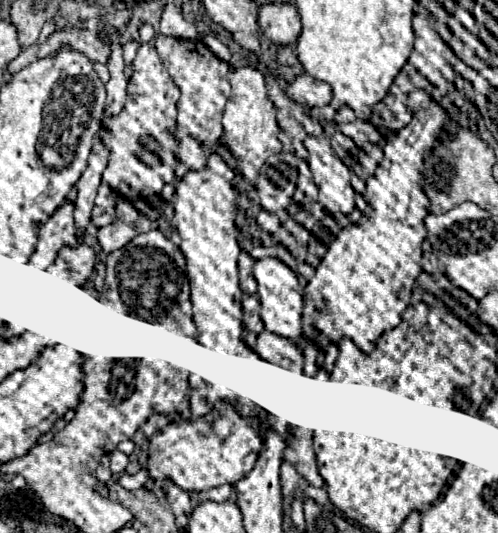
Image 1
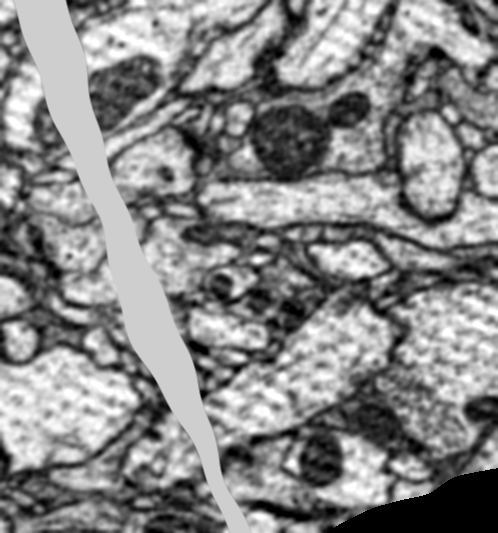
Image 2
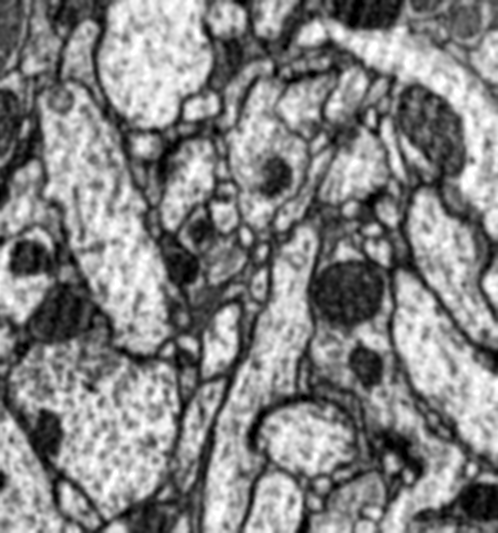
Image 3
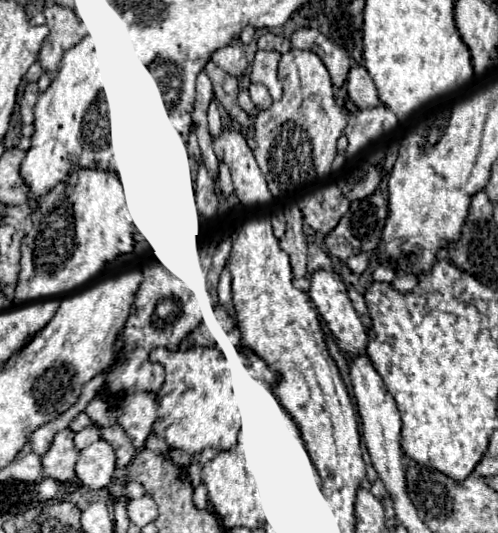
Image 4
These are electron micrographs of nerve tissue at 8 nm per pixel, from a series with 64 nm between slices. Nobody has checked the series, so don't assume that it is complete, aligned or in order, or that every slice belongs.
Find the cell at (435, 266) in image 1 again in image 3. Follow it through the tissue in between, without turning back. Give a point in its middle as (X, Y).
(69, 276)

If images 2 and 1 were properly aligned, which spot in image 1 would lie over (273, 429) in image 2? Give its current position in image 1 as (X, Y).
(428, 204)

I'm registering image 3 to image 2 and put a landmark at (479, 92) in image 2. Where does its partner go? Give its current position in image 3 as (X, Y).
(356, 505)

